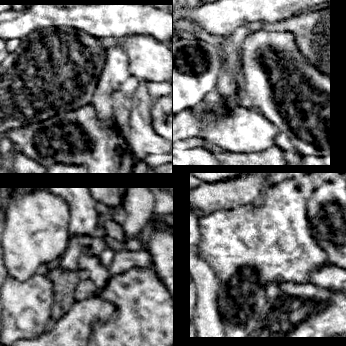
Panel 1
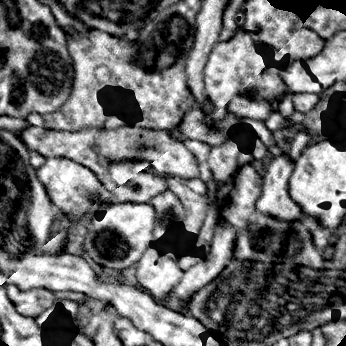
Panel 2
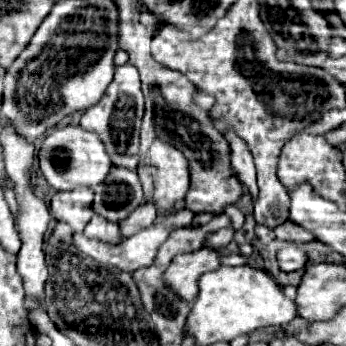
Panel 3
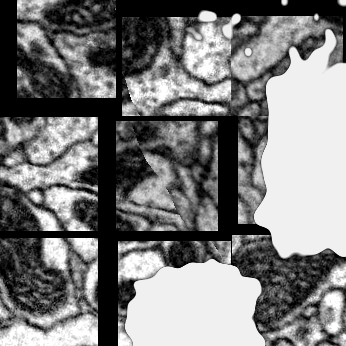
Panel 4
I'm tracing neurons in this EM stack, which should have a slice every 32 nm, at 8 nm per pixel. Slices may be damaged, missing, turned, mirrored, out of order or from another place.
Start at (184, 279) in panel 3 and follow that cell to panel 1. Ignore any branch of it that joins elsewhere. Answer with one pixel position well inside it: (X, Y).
(83, 217)

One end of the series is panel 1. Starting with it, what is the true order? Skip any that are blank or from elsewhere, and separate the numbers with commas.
1, 2, 4, 3

